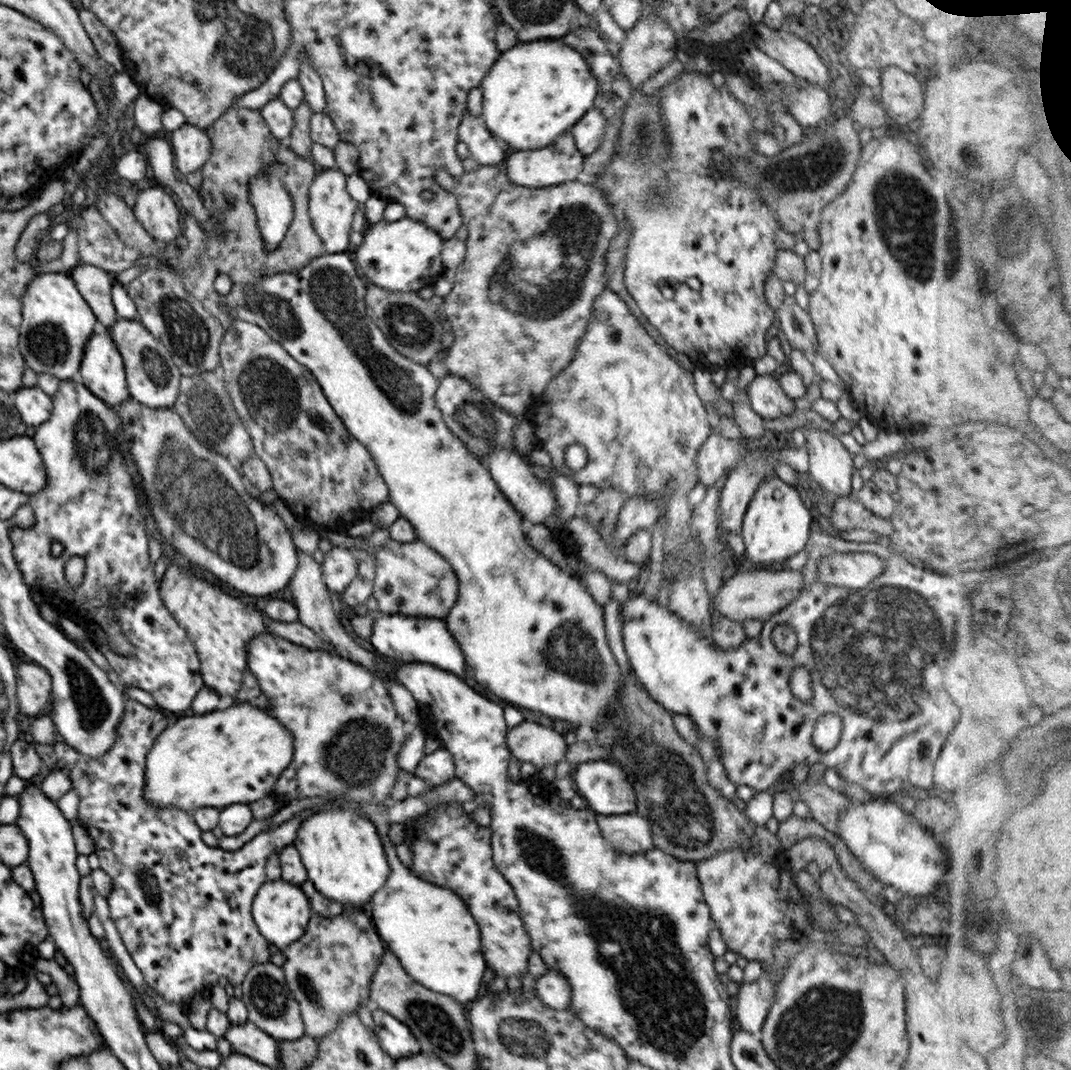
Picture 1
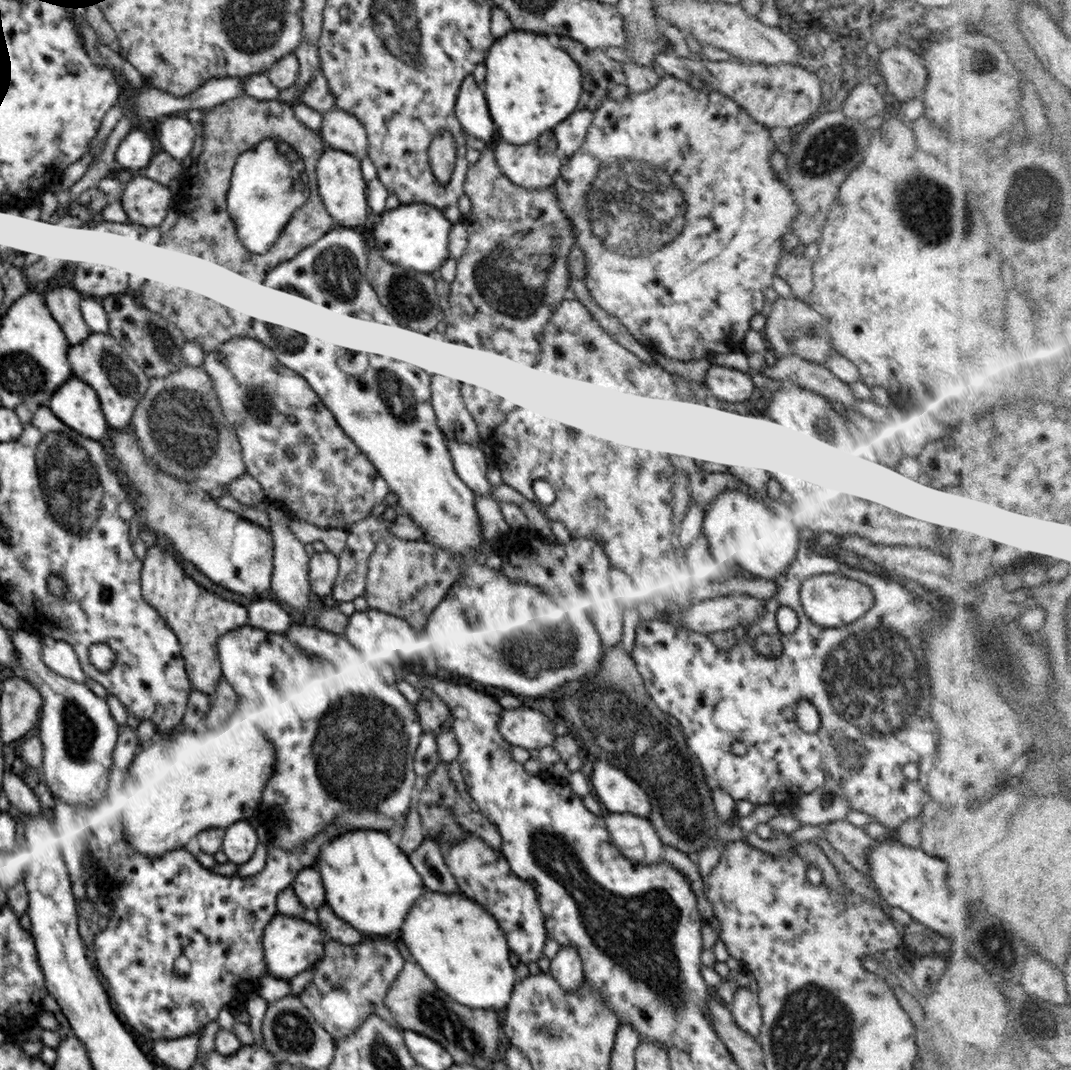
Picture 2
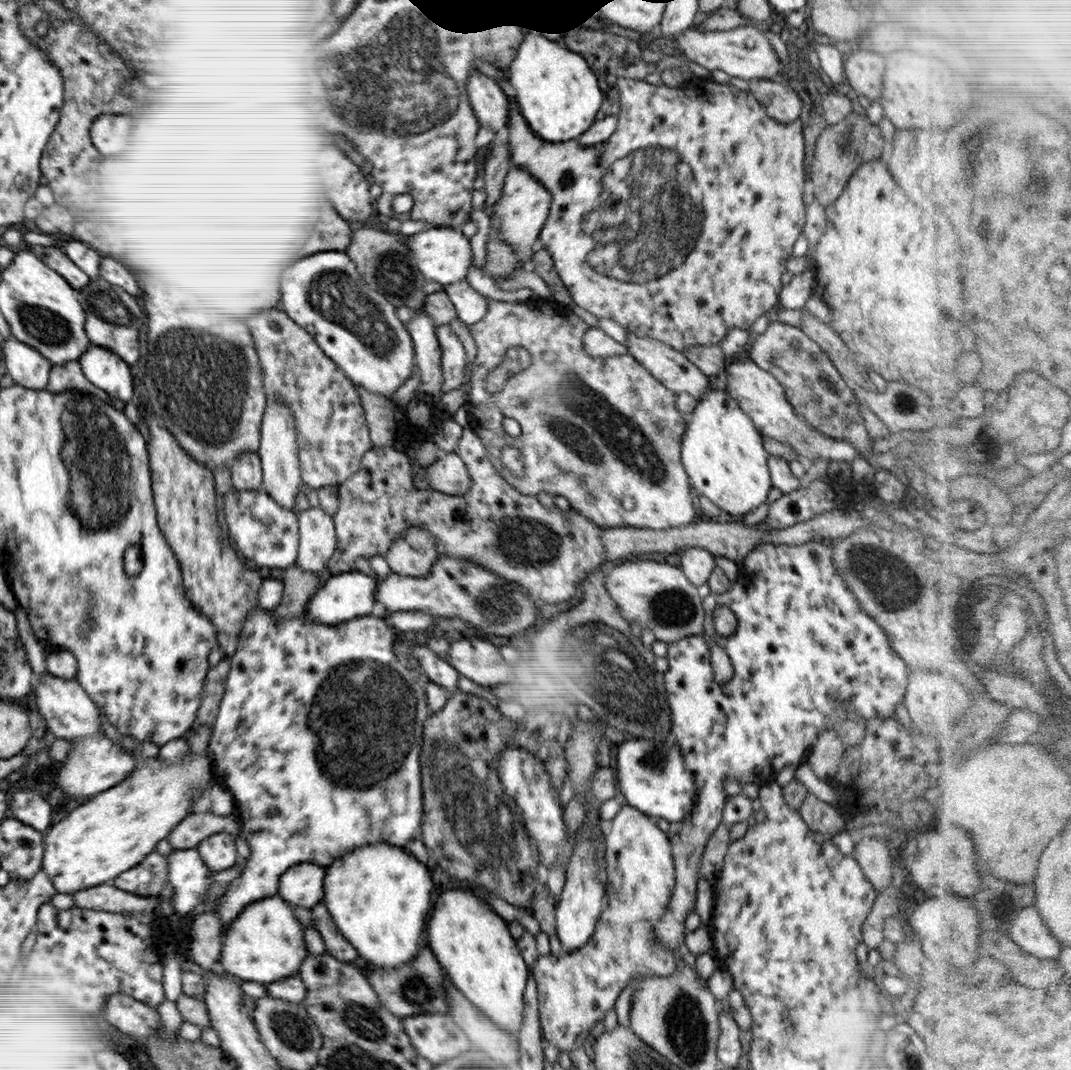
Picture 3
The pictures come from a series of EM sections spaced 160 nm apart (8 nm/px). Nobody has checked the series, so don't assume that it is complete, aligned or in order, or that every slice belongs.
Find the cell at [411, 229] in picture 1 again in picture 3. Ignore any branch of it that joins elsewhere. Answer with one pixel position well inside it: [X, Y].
[443, 255]

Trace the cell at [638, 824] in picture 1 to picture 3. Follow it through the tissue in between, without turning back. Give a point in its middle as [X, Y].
[572, 995]

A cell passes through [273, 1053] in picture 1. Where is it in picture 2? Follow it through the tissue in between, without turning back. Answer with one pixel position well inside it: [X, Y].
[250, 1060]

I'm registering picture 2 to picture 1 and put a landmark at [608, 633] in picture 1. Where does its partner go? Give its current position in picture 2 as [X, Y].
[607, 638]

